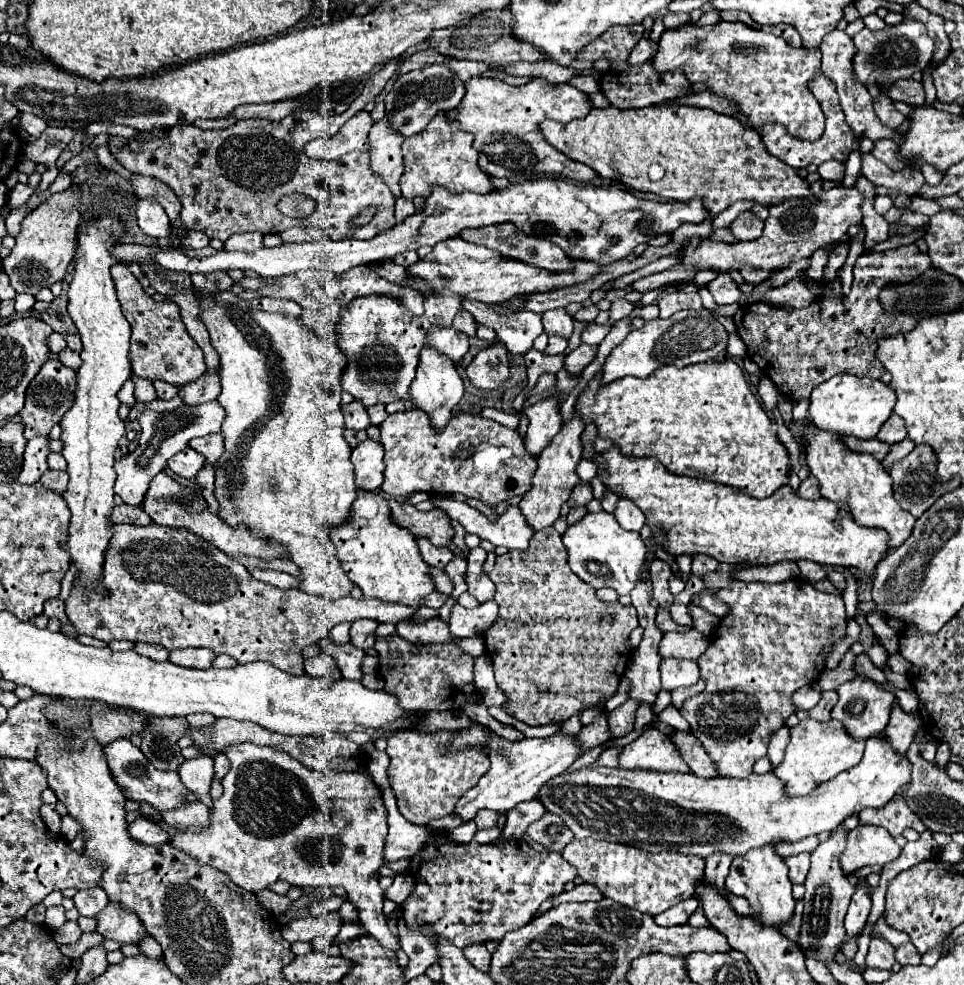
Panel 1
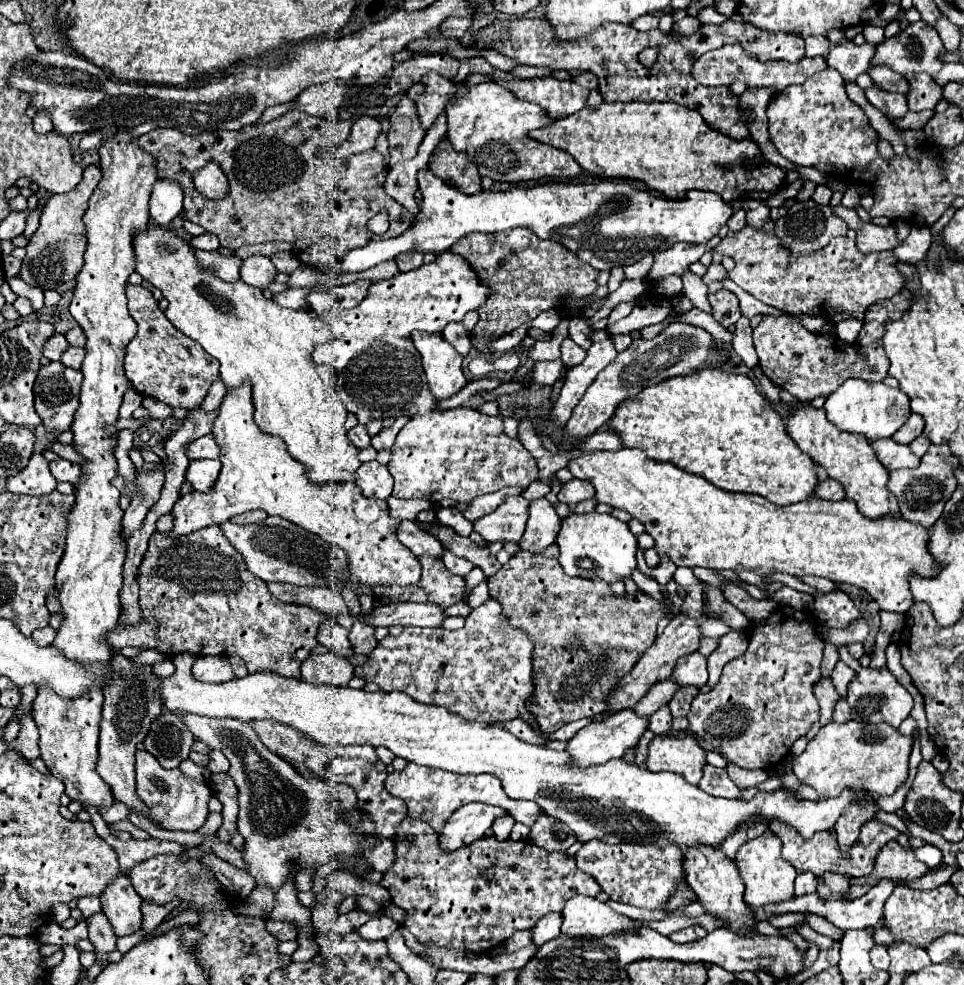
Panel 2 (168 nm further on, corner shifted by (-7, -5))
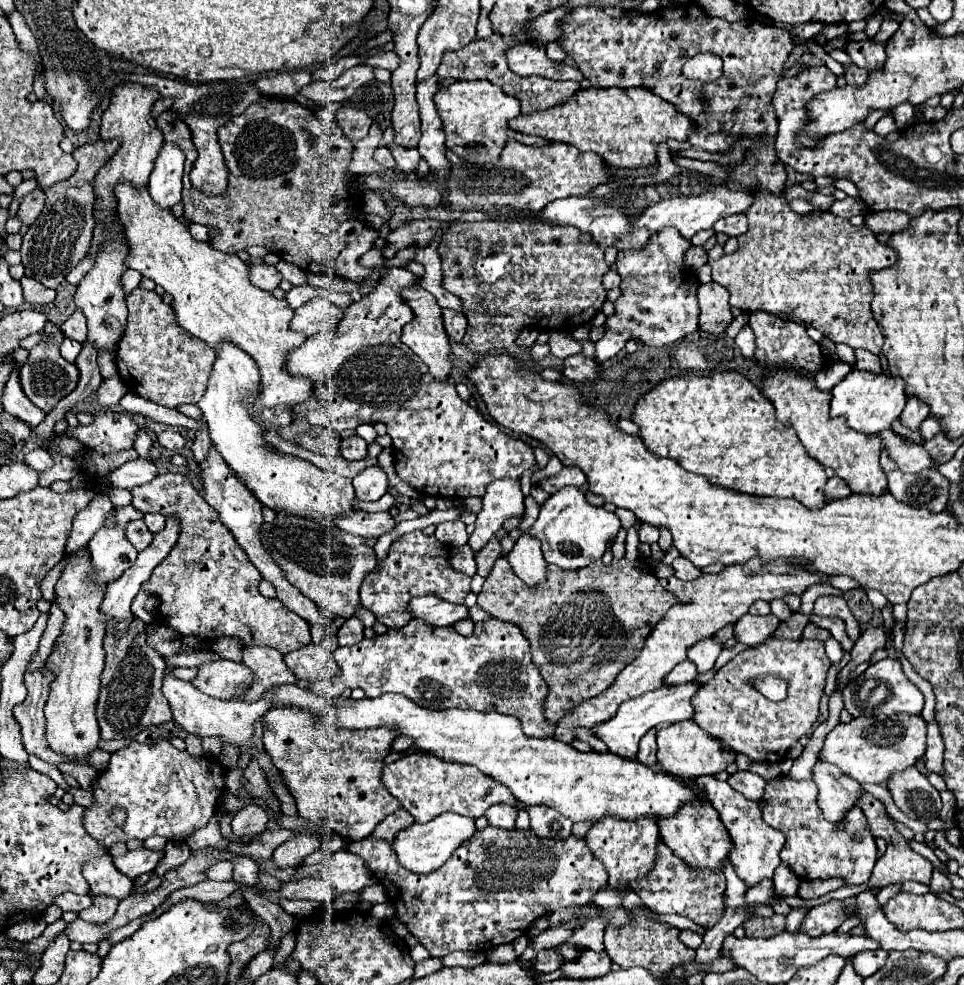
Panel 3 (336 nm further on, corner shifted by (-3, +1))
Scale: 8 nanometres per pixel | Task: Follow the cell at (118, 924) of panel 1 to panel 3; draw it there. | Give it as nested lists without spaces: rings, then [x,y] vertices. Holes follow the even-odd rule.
[[[110,854],[86,860],[82,876],[88,880],[92,894],[106,894],[124,900],[134,888],[134,882],[114,866],[114,858]]]

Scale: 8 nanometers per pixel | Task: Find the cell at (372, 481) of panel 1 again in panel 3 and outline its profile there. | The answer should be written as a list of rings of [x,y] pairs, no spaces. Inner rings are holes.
[[[372,466],[354,478],[354,490],[358,500],[378,500],[388,490],[388,476],[382,468]]]

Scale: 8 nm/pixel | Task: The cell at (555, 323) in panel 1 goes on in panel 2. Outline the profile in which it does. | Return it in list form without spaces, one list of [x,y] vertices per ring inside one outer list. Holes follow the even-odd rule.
[[[570,336],[568,338],[564,338],[564,342],[562,342],[562,346],[560,346],[560,350],[562,350],[562,362],[564,362],[564,366],[566,368],[572,368],[572,366],[576,366],[578,362],[582,362],[584,360],[584,356],[586,356],[586,350],[582,350]]]

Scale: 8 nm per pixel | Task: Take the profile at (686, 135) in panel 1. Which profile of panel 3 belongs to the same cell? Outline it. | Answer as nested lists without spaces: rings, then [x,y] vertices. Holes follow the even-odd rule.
[[[596,88],[578,90],[564,104],[554,108],[522,114],[510,120],[510,128],[522,134],[540,136],[544,140],[558,140],[572,144],[578,150],[594,150],[604,162],[614,168],[642,168],[656,164],[656,146],[660,142],[684,142],[686,134],[694,130],[688,116],[680,114],[672,104],[664,102],[648,88]]]

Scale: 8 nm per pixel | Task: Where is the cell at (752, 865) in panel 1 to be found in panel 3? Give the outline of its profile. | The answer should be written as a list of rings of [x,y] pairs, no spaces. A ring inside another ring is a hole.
[[[700,776],[698,778],[700,784],[704,784],[706,788],[706,794],[708,794],[708,800],[710,804],[718,810],[728,834],[730,834],[730,840],[732,840],[732,852],[730,852],[730,862],[736,866],[736,872],[738,876],[748,884],[748,886],[754,886],[758,884],[760,880],[764,878],[772,878],[774,876],[774,870],[780,866],[780,850],[784,846],[784,834],[774,830],[772,826],[764,824],[762,820],[762,812],[760,812],[760,804],[758,802],[752,802],[748,800],[744,794],[736,792],[734,788],[730,788],[726,782],[720,782],[716,780],[714,776]]]

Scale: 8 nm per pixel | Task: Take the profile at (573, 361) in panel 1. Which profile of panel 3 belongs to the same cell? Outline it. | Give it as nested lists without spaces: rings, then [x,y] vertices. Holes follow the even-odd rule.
[[[660,228],[644,248],[618,252],[616,270],[622,276],[622,296],[614,302],[616,312],[606,318],[604,336],[595,343],[600,362],[614,358],[624,350],[628,340],[640,340],[646,346],[662,348],[698,330],[698,278],[684,266],[684,254],[690,246],[690,240],[684,240],[676,228]]]

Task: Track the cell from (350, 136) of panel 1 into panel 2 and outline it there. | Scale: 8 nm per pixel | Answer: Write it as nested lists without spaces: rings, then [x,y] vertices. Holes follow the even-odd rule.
[[[360,116],[350,132],[350,136],[342,142],[340,148],[334,150],[336,158],[348,158],[352,154],[358,154],[358,152],[366,152],[370,148],[374,148],[374,140],[380,132],[380,122],[376,118],[370,118],[370,116]]]

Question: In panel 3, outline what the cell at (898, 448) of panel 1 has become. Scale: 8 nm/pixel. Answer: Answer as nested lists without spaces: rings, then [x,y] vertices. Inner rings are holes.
[[[928,416],[922,424],[920,424],[920,432],[924,436],[924,440],[930,440],[932,436],[936,436],[940,432],[940,420],[932,420],[932,416]]]

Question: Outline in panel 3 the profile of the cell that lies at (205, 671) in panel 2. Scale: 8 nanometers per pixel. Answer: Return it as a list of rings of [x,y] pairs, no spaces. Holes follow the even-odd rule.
[[[218,660],[204,664],[198,668],[198,676],[192,680],[192,684],[200,692],[218,700],[236,698],[236,692],[250,688],[252,682],[254,682],[254,672],[242,662],[232,662],[232,660]]]

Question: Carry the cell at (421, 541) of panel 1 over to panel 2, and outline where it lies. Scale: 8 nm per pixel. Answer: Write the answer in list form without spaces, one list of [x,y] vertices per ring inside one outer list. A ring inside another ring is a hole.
[[[402,520],[400,528],[398,528],[398,538],[400,542],[412,550],[414,556],[420,554],[428,554],[432,558],[442,558],[442,544],[428,532],[424,532],[416,522],[412,520]]]

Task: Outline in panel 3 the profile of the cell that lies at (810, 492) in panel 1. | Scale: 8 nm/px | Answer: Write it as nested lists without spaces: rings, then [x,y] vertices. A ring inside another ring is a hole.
[[[834,476],[834,478],[830,478],[830,480],[826,482],[826,498],[828,498],[828,500],[848,498],[850,494],[852,494],[852,490],[848,488],[848,484],[846,484],[842,478]]]

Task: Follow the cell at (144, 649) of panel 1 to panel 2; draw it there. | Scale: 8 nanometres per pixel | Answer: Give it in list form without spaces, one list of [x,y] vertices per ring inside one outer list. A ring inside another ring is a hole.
[[[170,658],[152,664],[152,668],[154,668],[154,674],[156,674],[156,676],[162,676],[162,678],[166,678],[166,676],[170,676],[170,674],[174,672],[174,664],[172,664]]]

